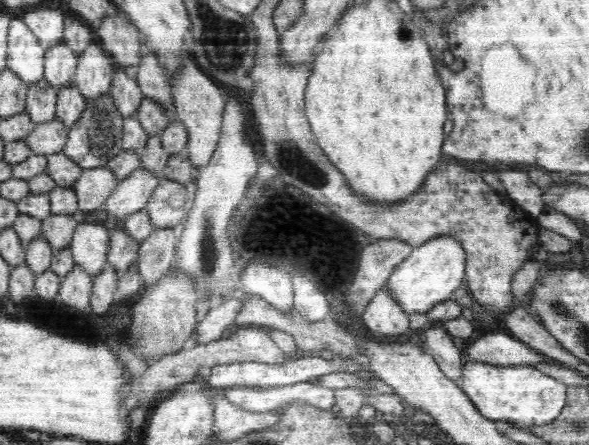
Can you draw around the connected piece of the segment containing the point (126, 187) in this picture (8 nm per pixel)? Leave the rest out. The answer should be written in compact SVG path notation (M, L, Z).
M143 167L137 169L132 176L118 181L117 188L103 207L107 210L108 219L124 221L131 213L145 209L160 181L160 177Z

